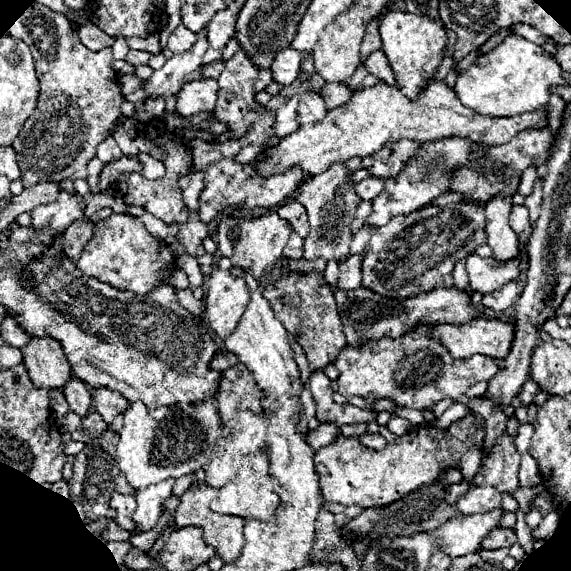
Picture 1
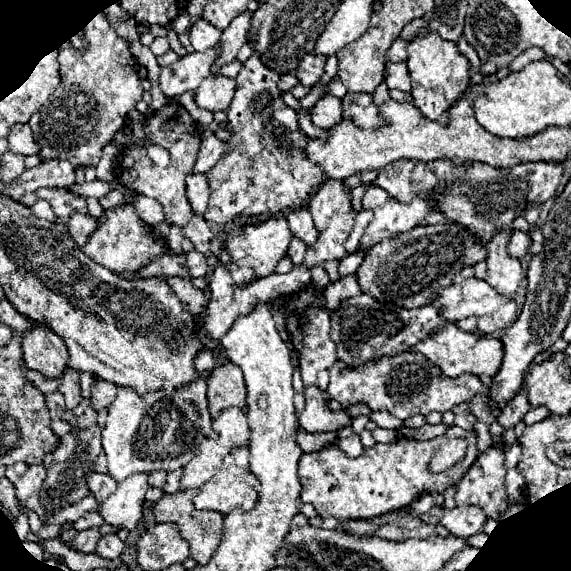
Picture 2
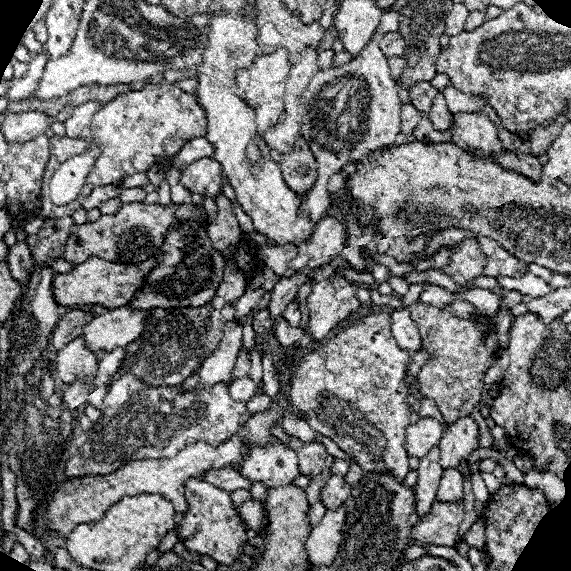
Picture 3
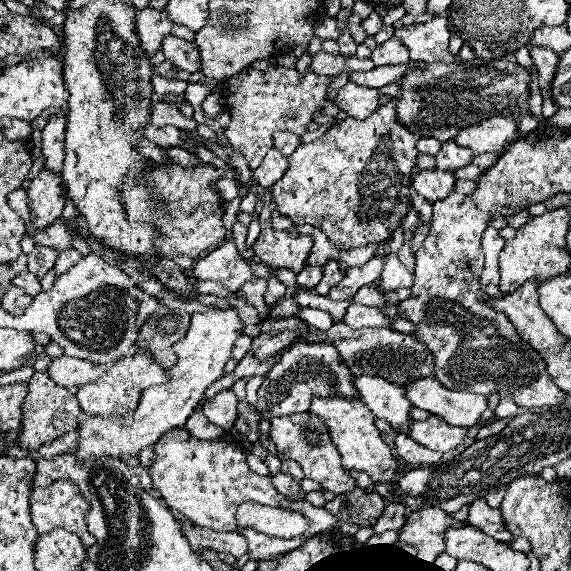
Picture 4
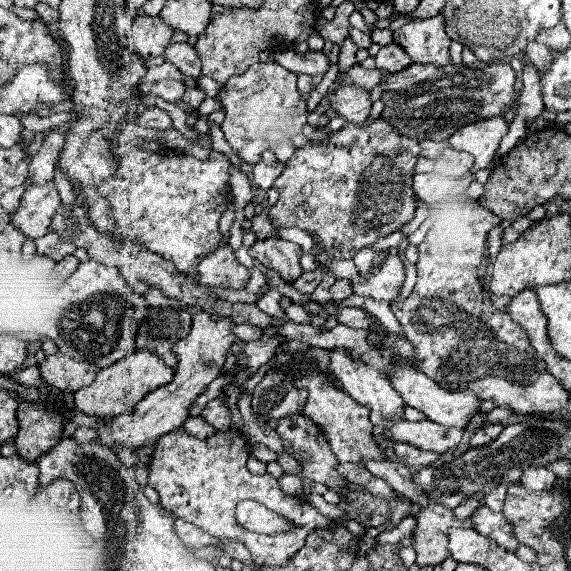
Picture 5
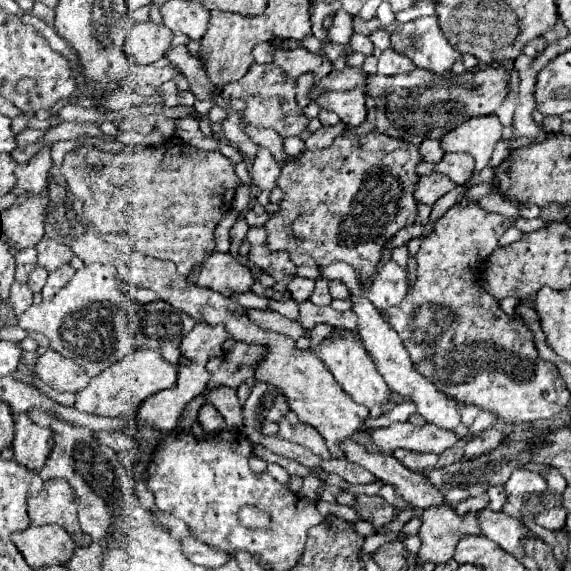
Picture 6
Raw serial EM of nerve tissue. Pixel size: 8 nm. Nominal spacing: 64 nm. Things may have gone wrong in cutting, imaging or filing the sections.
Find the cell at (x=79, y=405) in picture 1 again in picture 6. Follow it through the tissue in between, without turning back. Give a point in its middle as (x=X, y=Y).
(x=51, y=255)

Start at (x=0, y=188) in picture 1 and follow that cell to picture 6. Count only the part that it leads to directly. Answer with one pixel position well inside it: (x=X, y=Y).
(x=147, y=42)

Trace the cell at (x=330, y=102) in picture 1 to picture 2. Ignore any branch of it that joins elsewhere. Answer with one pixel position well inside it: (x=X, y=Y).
(x=360, y=107)

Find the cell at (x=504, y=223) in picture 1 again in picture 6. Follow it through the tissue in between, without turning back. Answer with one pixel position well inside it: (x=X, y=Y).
(x=424, y=438)

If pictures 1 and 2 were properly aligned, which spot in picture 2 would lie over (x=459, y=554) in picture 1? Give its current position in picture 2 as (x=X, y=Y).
(x=434, y=569)

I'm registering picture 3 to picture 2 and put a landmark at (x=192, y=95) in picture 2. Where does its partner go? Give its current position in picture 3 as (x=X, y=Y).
(x=445, y=430)

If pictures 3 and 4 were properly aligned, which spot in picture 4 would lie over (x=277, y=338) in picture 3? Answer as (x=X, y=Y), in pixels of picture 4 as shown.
(x=344, y=273)

